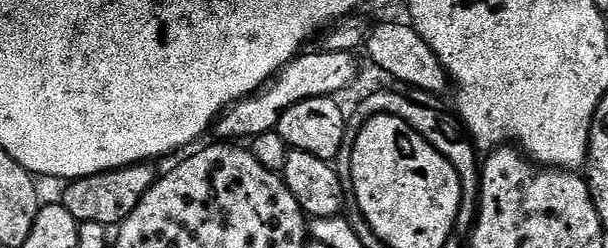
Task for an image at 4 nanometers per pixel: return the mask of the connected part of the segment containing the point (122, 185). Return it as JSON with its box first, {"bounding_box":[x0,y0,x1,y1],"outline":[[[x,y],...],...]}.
{"bounding_box":[60,163,156,227],"outline":[[[150,163],[140,165],[129,165],[123,169],[113,169],[104,171],[100,175],[88,175],[87,177],[78,177],[69,182],[60,197],[60,203],[80,223],[100,223],[107,227],[117,227],[123,221],[136,211],[140,199],[151,187],[156,180],[155,166]]]}

